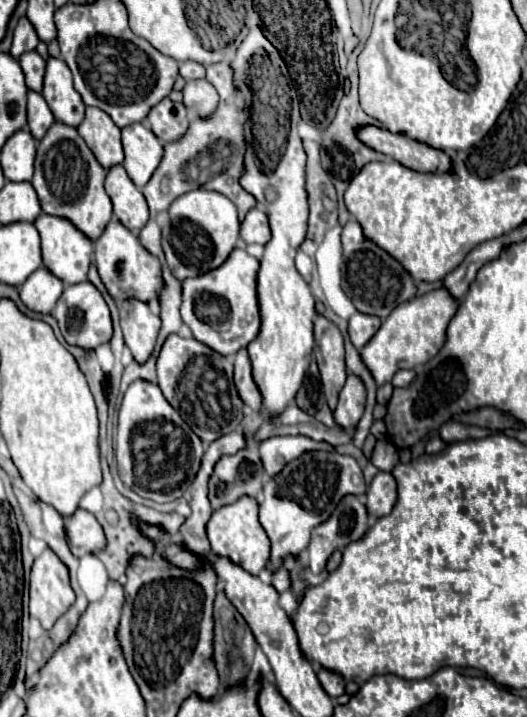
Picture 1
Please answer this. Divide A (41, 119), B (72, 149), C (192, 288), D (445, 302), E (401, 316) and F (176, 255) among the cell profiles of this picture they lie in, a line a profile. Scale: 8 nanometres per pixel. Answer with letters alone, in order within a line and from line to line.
A
B
C
D E
F

